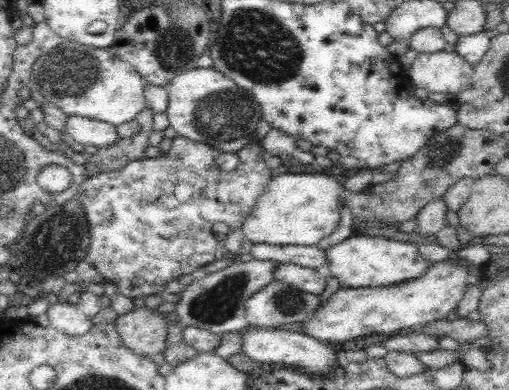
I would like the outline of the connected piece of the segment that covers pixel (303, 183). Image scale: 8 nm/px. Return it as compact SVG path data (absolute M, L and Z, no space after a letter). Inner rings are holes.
M282 172L276 173L271 179L271 182L268 183L266 189L264 189L264 193L260 195L259 199L256 199L256 203L252 205L252 209L250 209L250 213L248 213L248 217L243 224L243 234L245 237L252 243L266 243L268 245L317 245L321 239L327 238L329 235L336 231L340 223L340 213L338 209L338 204L340 200L340 193L342 187L340 183L333 177L324 173L289 173Z

